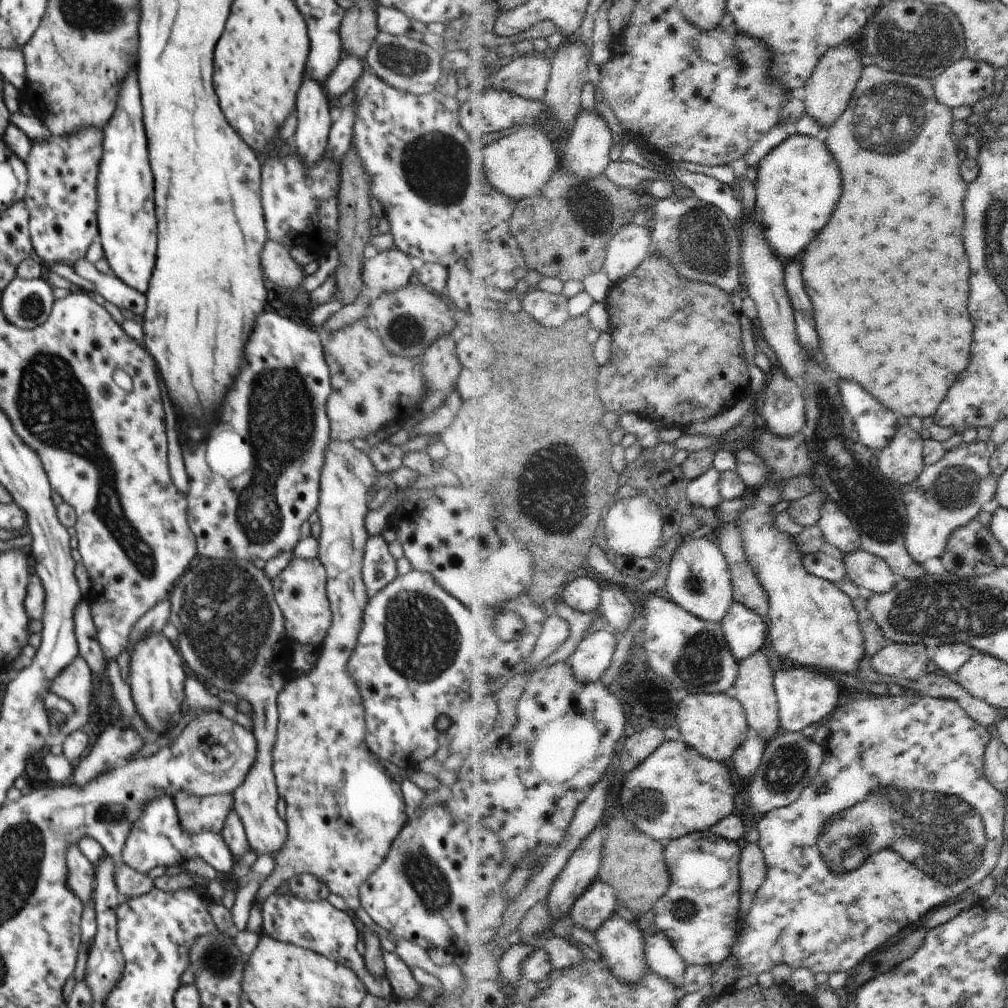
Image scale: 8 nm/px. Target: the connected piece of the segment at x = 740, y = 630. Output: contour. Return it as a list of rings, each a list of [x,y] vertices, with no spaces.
[[[737,601],[734,602],[734,607],[722,624],[732,651],[740,664],[742,660],[758,654],[764,648],[766,638],[769,638],[768,619],[750,606]]]

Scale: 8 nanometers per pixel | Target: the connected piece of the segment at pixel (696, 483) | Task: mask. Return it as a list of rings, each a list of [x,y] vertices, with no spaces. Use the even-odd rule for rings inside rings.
[[[712,468],[704,476],[692,481],[688,490],[690,501],[711,513],[716,512],[724,501],[720,485],[722,474],[718,468]]]

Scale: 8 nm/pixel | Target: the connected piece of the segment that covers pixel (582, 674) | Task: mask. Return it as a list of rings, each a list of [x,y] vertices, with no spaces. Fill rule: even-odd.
[[[610,628],[588,636],[574,656],[569,659],[576,676],[584,684],[602,681],[612,668],[619,636]]]

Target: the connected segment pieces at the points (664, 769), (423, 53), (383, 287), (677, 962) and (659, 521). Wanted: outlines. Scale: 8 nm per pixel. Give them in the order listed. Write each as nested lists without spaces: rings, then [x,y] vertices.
[[[685,742],[662,744],[626,778],[621,795],[623,816],[656,840],[669,843],[697,831],[708,831],[736,810],[738,788],[730,766],[704,757]]]
[[[378,33],[374,46],[366,56],[366,62],[376,76],[394,88],[414,95],[425,95],[435,90],[443,73],[441,53],[433,47],[408,36]]]
[[[396,247],[379,252],[363,264],[363,285],[372,295],[405,288],[415,270],[409,258],[408,254]]]
[[[663,932],[646,938],[646,958],[653,971],[675,983],[688,973],[691,966]]]
[[[650,496],[624,498],[612,509],[607,510],[605,530],[608,545],[619,555],[631,555],[636,558],[647,558],[656,555],[664,546],[664,523],[660,506]]]

